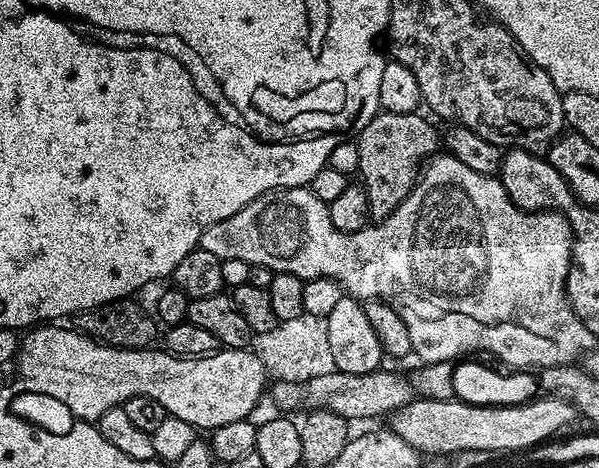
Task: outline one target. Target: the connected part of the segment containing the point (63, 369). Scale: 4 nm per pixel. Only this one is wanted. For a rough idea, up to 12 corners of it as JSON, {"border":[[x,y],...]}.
{"border":[[36,326],[41,386],[98,420],[135,396],[196,430],[249,419],[270,375],[255,351],[185,358]]}

